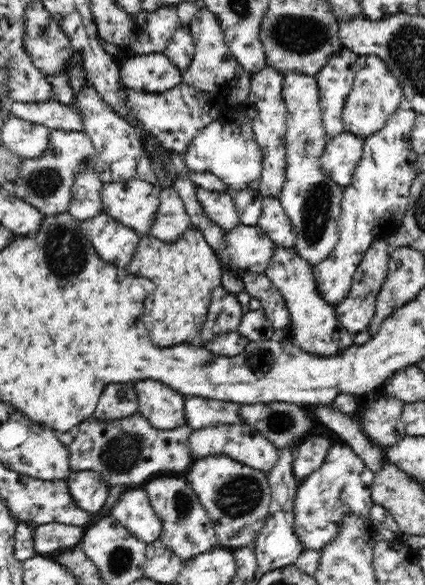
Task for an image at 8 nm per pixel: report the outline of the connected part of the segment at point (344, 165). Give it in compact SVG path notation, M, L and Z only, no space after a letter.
M341 132L326 143L320 166L338 186L347 187L353 172L361 161L364 150L364 138L350 132Z

